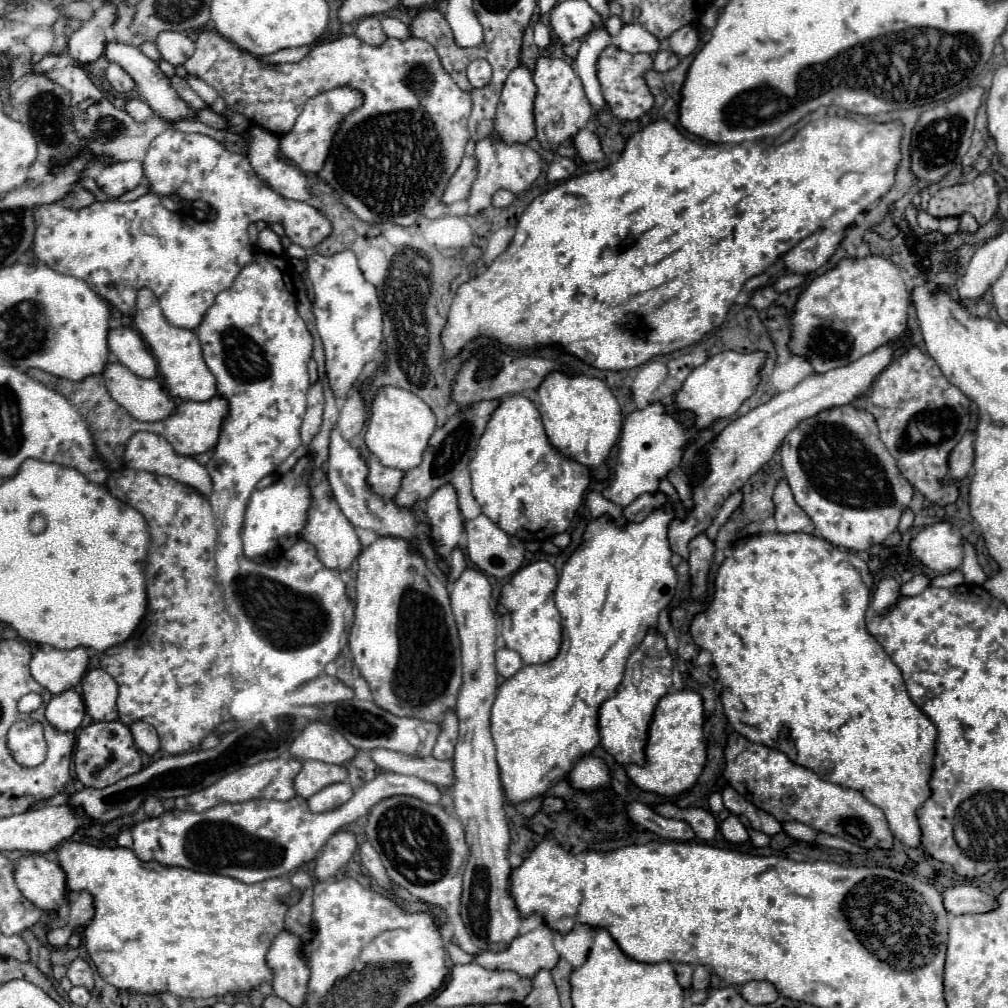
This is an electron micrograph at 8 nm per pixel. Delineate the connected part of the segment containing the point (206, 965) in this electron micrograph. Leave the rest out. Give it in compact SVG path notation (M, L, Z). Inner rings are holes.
M65 841L57 851L57 859L67 875L67 891L87 891L93 895L95 915L85 925L83 937L97 973L109 985L147 995L173 993L197 999L249 991L273 979L273 971L265 963L265 953L273 937L283 931L287 905L279 897L293 891L289 877L247 885L217 873L165 867L157 861L143 863L125 847L97 847L77 841Z

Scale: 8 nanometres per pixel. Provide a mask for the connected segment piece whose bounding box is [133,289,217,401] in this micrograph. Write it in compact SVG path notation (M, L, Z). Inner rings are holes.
M141 289L137 293L137 313L133 317L133 325L141 333L145 343L149 345L153 357L157 359L159 371L165 377L165 385L167 385L167 391L171 393L171 397L179 397L179 399L187 399L187 401L209 401L211 397L217 395L215 377L213 377L213 373L209 373L209 369L203 361L199 337L191 329L181 329L181 327L169 325L161 313L159 301L155 299L151 289Z

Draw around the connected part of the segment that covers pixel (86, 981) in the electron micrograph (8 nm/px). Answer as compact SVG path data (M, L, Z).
M77 957L77 959L67 967L67 977L69 977L69 981L71 981L73 985L81 985L81 987L93 991L95 981L93 981L93 971L91 971L91 967L89 967L87 961L83 961L83 959Z

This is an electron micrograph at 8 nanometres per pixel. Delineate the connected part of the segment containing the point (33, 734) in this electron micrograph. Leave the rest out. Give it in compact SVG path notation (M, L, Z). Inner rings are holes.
M33 719L13 723L7 733L7 747L19 765L25 767L41 765L41 761L45 761L47 755L43 725Z

